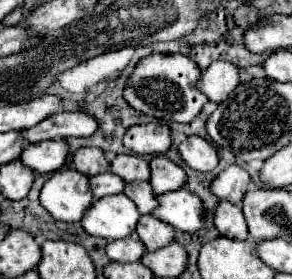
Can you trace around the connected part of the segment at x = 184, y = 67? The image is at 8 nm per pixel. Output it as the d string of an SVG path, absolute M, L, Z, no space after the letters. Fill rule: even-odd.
M150 55L136 65L132 77L126 83L124 97L134 109L152 115L158 121L190 123L208 103L208 97L200 89L196 89L200 75L200 67L186 55Z

